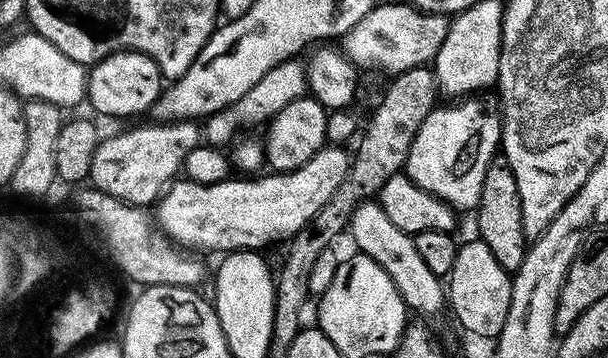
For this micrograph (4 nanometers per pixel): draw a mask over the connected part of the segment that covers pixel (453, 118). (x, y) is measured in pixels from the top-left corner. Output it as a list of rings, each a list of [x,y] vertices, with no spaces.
[[[475,94],[435,106],[424,118],[406,155],[404,172],[418,187],[428,190],[443,204],[455,209],[477,209],[484,190],[484,174],[496,159],[502,143],[502,114],[494,94]]]

